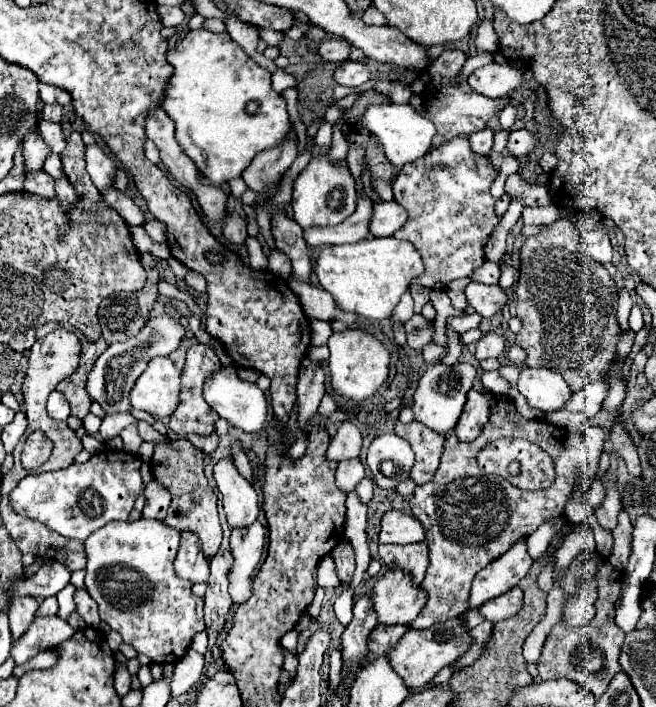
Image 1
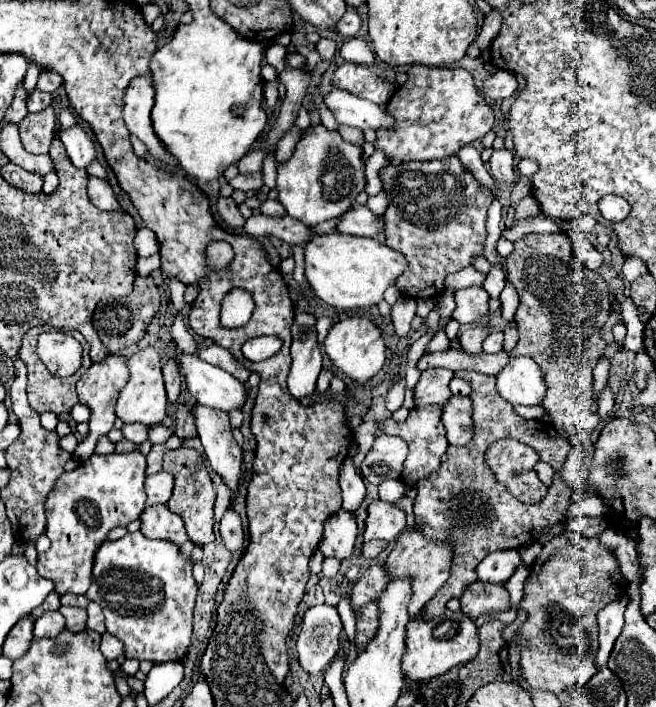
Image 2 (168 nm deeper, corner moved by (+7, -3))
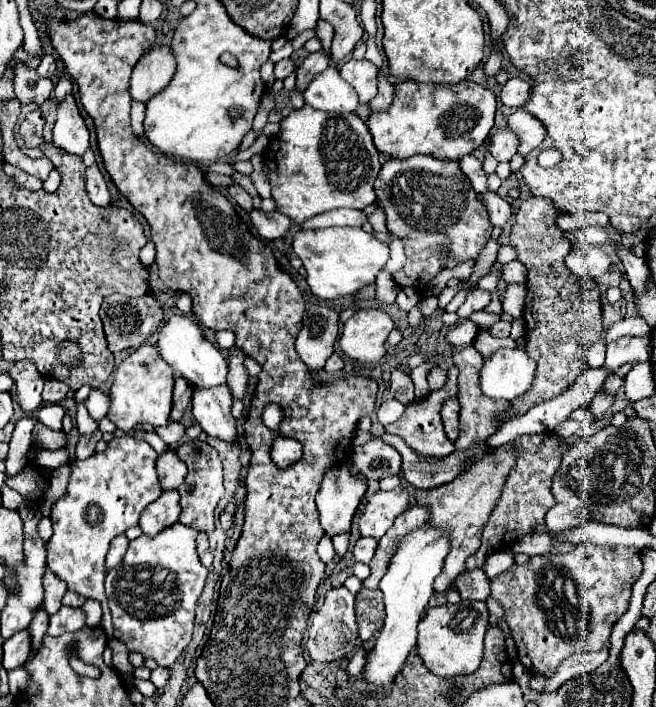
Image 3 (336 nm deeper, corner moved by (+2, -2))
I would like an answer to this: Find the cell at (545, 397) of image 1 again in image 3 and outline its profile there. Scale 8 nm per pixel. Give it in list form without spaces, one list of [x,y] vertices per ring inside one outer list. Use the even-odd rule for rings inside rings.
[[[503,348],[491,358],[485,358],[481,370],[481,390],[491,398],[515,400],[523,396],[535,378],[537,362],[521,348]]]

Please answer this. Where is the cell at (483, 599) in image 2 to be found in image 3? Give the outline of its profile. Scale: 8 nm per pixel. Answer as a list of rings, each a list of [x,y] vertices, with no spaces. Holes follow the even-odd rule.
[[[479,568],[463,572],[459,578],[455,578],[453,584],[455,584],[455,588],[457,588],[457,592],[461,594],[463,600],[481,600],[481,602],[485,602],[491,594],[489,578]]]

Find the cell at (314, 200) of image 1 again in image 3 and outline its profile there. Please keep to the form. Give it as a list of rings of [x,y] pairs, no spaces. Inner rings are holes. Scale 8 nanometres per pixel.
[[[305,104],[301,110],[293,110],[289,114],[289,122],[281,122],[281,132],[275,136],[273,152],[265,152],[265,158],[273,166],[269,178],[271,178],[277,210],[289,216],[297,224],[303,224],[305,220],[327,210],[335,210],[335,208],[363,210],[367,204],[375,202],[373,182],[381,168],[379,152],[373,146],[369,128],[355,114],[335,116],[333,112],[319,112]]]

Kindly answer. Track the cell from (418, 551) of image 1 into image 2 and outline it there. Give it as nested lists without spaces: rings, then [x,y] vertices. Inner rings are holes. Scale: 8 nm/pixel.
[[[368,541],[368,543],[362,543],[362,555],[366,559],[376,559],[386,547],[388,547],[386,541]]]

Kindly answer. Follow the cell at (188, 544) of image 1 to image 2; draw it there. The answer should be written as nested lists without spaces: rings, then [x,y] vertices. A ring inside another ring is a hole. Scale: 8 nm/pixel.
[[[166,505],[146,507],[140,515],[140,521],[142,521],[142,527],[140,527],[142,535],[146,535],[150,539],[168,539],[168,541],[178,543],[182,555],[190,561],[194,543],[186,537],[182,519],[174,513],[170,513],[170,509]]]

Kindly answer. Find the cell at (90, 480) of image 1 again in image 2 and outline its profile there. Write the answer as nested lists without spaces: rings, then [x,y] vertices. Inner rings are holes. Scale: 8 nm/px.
[[[140,451],[92,455],[72,473],[62,473],[44,505],[50,549],[38,553],[36,559],[38,573],[54,581],[56,593],[86,593],[98,545],[106,541],[114,527],[126,527],[144,511],[144,479],[146,457]]]

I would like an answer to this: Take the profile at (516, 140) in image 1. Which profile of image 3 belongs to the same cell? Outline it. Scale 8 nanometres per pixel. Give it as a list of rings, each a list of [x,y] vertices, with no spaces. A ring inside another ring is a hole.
[[[517,110],[515,114],[511,114],[507,118],[507,128],[517,136],[517,140],[519,140],[517,154],[521,154],[521,156],[527,156],[545,138],[543,124],[539,124],[539,120],[535,120],[531,114],[527,114],[523,110]]]

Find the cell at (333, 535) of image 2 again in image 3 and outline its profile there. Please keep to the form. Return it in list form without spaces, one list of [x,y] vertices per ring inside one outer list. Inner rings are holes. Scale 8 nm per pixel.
[[[347,464],[331,468],[323,478],[319,494],[315,498],[321,514],[321,526],[329,536],[351,532],[353,516],[365,496],[367,484],[353,478]]]

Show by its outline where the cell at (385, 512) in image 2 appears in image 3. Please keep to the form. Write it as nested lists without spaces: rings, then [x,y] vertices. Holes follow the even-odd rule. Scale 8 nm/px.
[[[403,488],[391,490],[391,492],[375,492],[363,510],[363,516],[359,520],[361,536],[381,538],[395,522],[399,514],[403,514],[409,508],[409,494]]]

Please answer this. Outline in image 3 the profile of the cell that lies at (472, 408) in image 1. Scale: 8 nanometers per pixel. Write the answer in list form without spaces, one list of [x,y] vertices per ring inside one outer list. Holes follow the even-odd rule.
[[[449,398],[449,400],[445,400],[443,410],[441,410],[443,426],[445,426],[447,438],[449,438],[451,442],[455,442],[457,436],[459,436],[459,410],[461,410],[461,404],[459,404],[457,398]]]

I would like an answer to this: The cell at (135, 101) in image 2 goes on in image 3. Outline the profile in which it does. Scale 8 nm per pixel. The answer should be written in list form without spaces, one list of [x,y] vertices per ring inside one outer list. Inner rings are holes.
[[[155,46],[149,50],[133,68],[131,76],[131,98],[137,102],[149,102],[157,96],[175,74],[175,56],[169,46]]]

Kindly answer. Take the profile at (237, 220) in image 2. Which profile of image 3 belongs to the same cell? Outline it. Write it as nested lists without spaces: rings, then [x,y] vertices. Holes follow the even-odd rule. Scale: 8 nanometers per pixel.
[[[239,184],[229,186],[227,190],[229,190],[231,200],[233,200],[237,206],[241,206],[245,212],[251,212],[251,210],[253,210],[253,200],[251,200],[251,196],[249,196],[249,194],[239,186]]]

